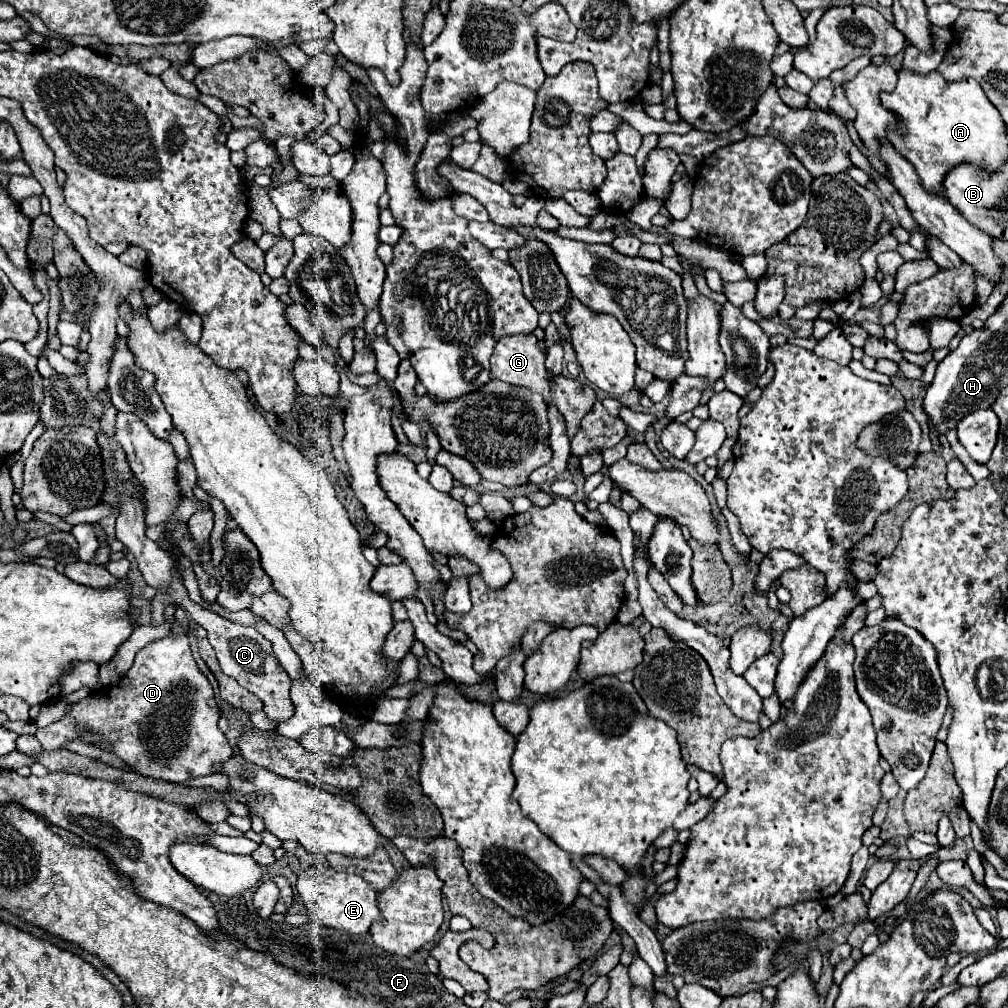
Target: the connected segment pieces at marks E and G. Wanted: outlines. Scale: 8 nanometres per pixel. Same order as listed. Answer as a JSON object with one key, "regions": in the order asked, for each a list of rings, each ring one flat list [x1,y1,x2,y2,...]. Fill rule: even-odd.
{"regions":[[[327,864,303,870,297,878,297,890,315,924,335,928,351,936,365,936,369,932,369,926,381,920,381,912,377,906,377,892,369,884,365,884,365,880,361,880,359,876,337,872]],[[533,332,517,334,517,336,503,336,495,344,495,352,491,356,491,378,503,380,513,386,523,386,523,388,529,388,531,392,541,394,547,406,555,406,563,414,563,418,567,422,567,436,569,436,569,440,573,440,575,434,581,430,583,416,593,408,597,394,591,386,583,386,575,378,567,378,563,374,559,374,557,378,551,376,545,366,545,358,547,358,547,354,541,350,539,338]]]}

